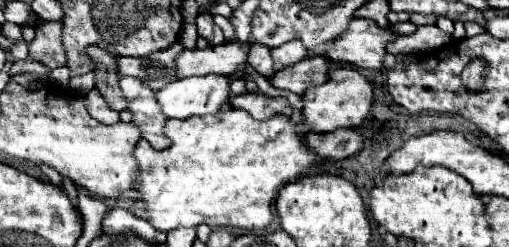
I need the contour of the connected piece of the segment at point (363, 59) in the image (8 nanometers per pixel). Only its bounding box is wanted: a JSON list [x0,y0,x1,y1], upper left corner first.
[325,18,399,70]

